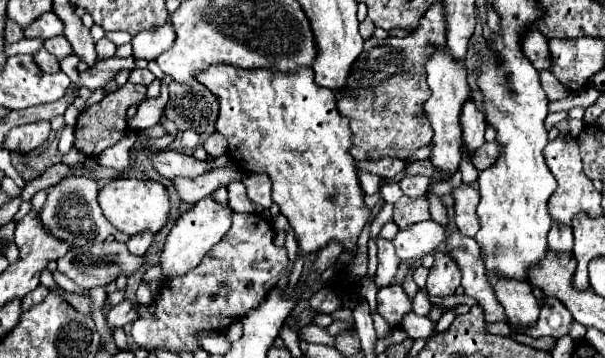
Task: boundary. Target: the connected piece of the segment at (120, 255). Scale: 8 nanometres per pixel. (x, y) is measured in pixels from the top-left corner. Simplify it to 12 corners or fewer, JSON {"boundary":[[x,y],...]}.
{"boundary":[[125,243],[75,247],[57,269],[83,289],[131,277],[145,257]]}

